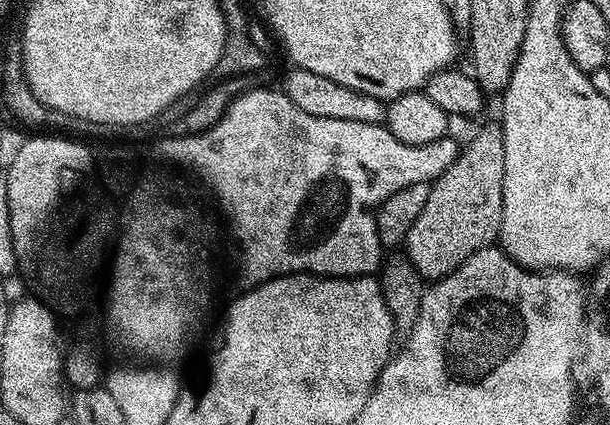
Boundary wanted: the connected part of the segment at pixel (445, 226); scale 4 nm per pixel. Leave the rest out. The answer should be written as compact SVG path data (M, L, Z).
M502 125L483 126L460 149L457 160L444 174L430 183L429 200L421 208L421 216L409 228L405 254L416 270L427 280L438 280L451 274L465 260L498 239L503 219L503 185L505 184L505 140Z

